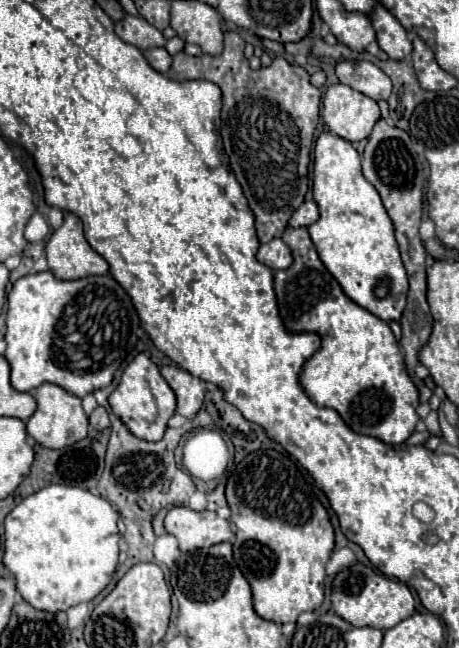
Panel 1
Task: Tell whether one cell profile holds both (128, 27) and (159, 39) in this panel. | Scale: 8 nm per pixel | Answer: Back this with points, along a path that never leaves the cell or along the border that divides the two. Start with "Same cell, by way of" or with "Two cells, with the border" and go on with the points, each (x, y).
Same cell, by way of (135, 40)

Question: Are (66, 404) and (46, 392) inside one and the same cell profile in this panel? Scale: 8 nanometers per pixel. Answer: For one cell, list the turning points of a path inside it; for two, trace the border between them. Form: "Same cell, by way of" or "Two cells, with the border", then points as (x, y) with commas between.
Same cell, by way of (51, 403)

